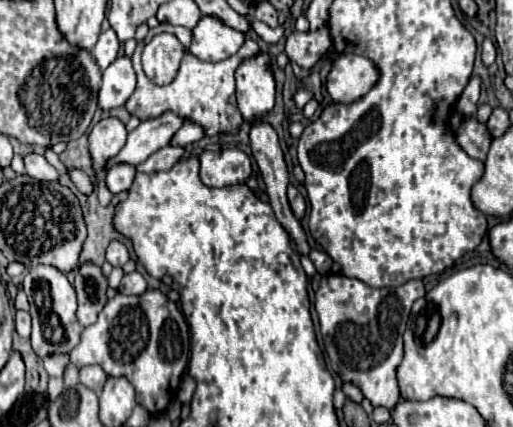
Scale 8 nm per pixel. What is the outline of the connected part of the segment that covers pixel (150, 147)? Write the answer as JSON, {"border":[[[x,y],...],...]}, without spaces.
{"border":[[[164,112],[156,118],[140,122],[140,126],[128,134],[126,146],[120,150],[118,158],[110,162],[110,166],[114,166],[116,162],[126,162],[134,166],[146,162],[148,156],[170,144],[172,136],[180,130],[182,124],[184,120],[174,112]]]}

